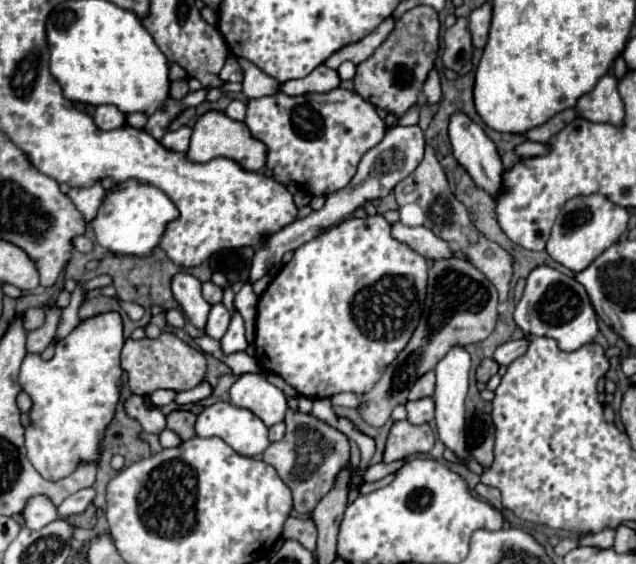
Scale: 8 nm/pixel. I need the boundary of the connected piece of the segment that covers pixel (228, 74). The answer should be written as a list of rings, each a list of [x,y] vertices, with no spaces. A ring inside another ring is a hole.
[[[229,57],[227,63],[223,65],[221,73],[219,73],[221,81],[243,81],[243,69],[239,67],[235,57]]]

